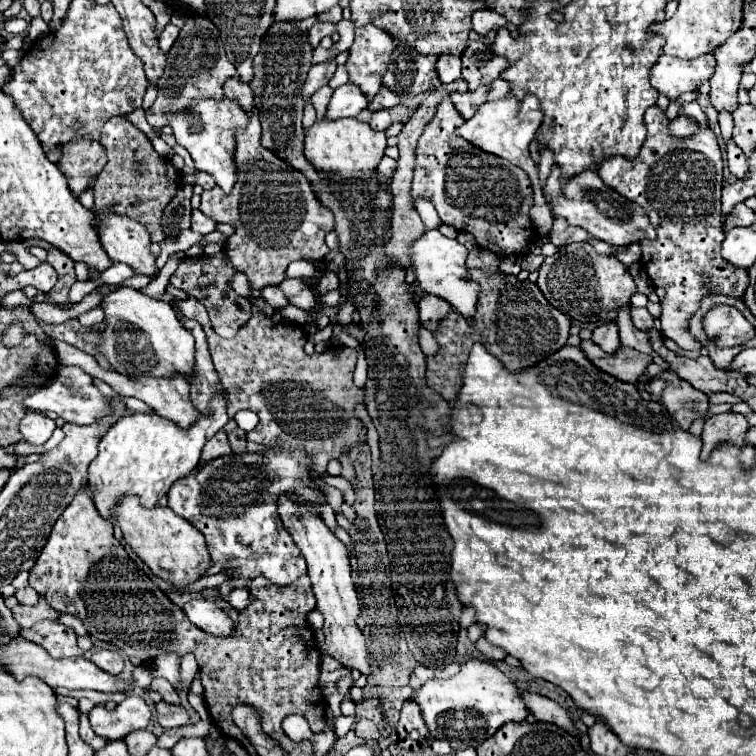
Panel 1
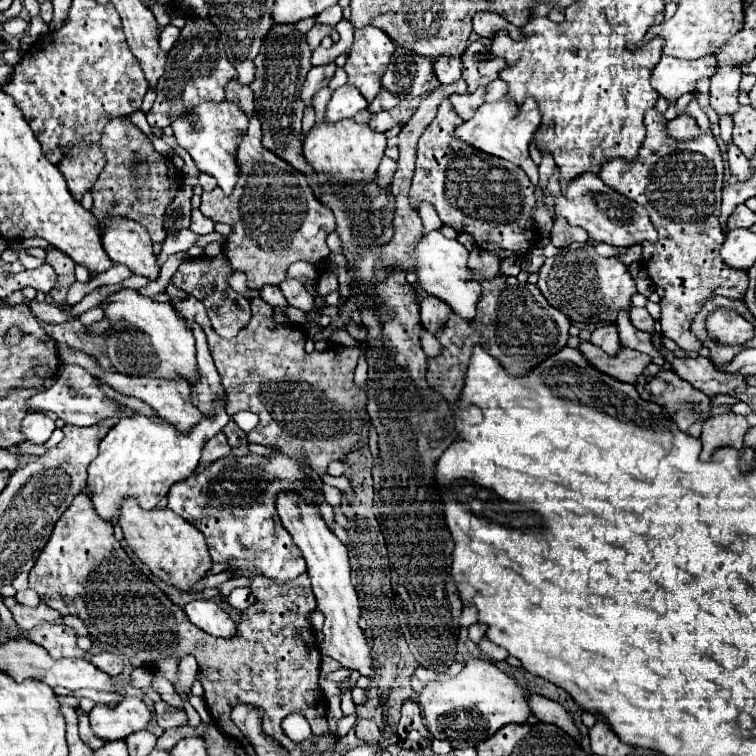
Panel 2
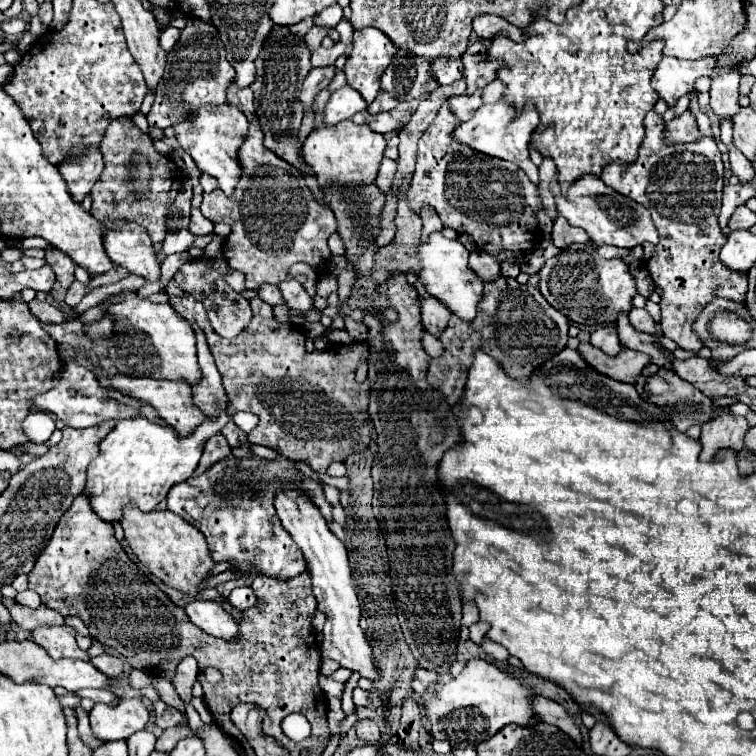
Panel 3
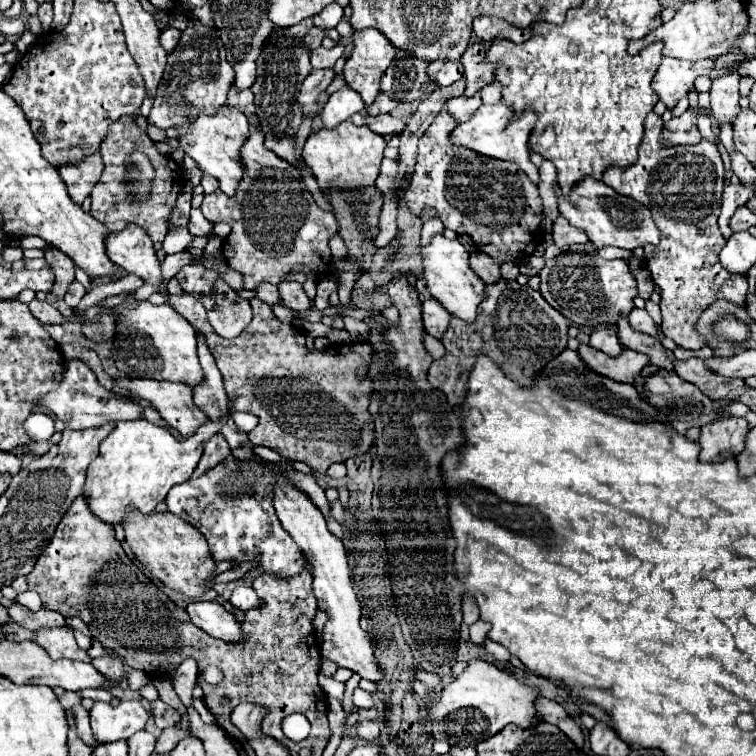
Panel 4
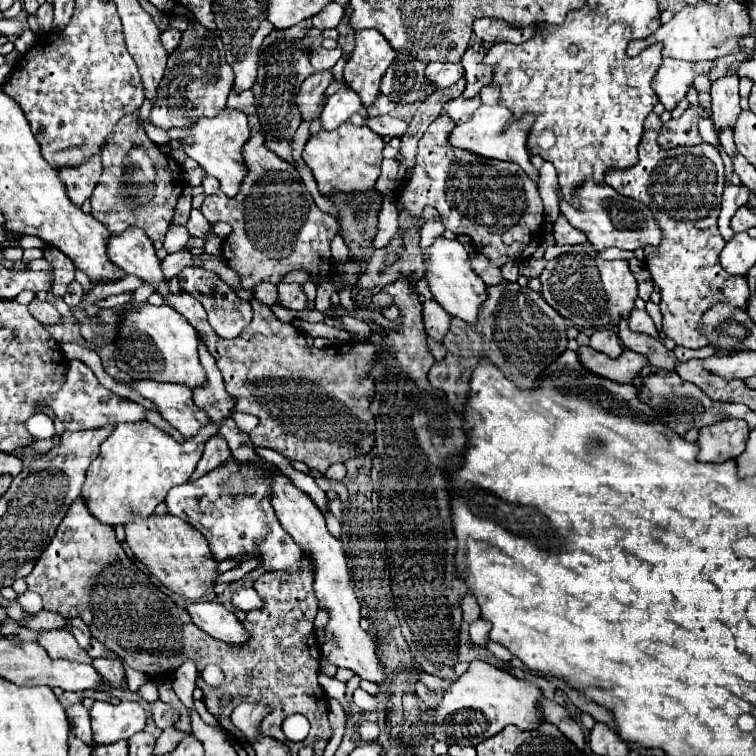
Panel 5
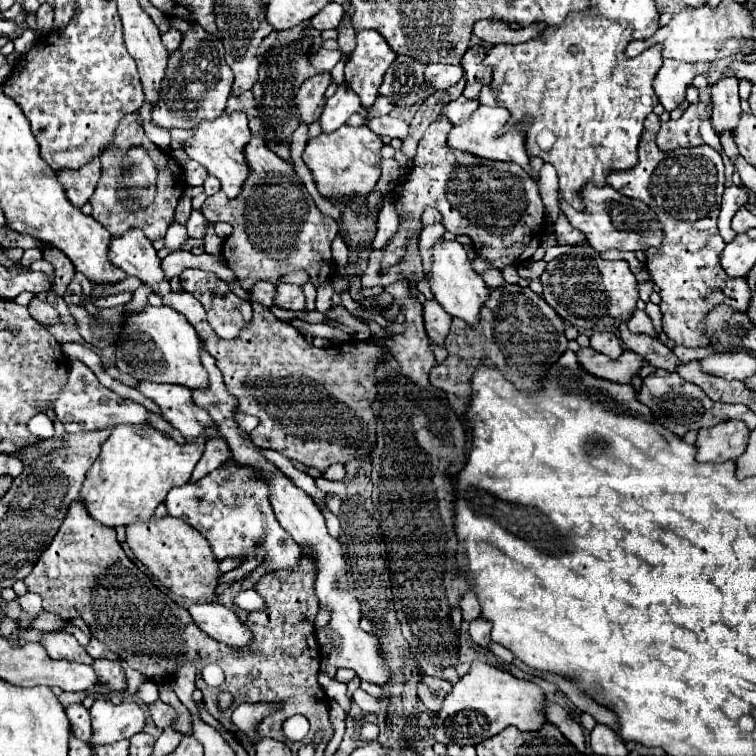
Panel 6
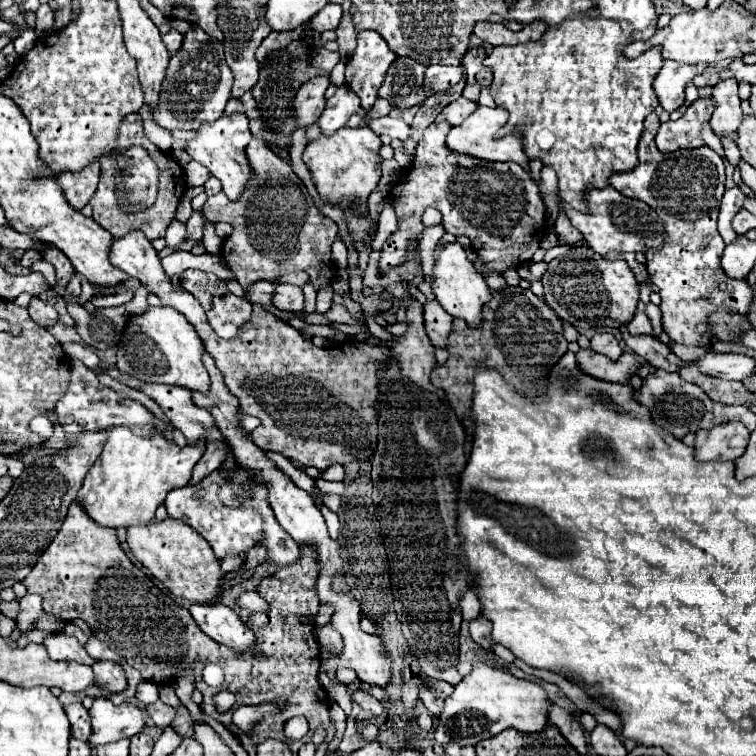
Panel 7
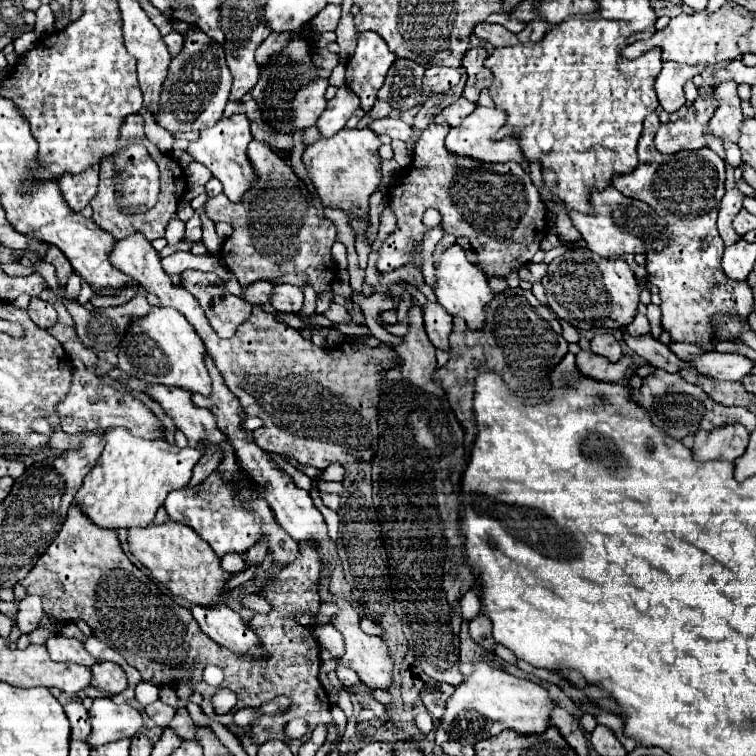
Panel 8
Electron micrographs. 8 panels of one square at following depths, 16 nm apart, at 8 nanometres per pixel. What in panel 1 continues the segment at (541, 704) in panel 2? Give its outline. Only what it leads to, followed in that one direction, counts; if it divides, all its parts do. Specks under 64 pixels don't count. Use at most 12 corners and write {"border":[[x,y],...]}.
{"border":[[524,692],[532,716],[578,738],[568,712],[554,700]]}

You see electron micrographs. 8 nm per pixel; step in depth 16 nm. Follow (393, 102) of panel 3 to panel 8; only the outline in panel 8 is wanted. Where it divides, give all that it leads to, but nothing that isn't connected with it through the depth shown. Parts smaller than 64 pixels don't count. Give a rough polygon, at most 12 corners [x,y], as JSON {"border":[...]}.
{"border":[[376,100],[374,108],[360,120],[358,128],[392,112],[388,102]]}

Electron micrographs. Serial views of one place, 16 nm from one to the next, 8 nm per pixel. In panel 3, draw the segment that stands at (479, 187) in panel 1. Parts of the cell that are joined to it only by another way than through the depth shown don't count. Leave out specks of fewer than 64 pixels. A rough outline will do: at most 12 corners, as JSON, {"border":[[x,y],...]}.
{"border":[[444,102],[406,192],[498,262],[530,254],[538,188],[456,144]]}

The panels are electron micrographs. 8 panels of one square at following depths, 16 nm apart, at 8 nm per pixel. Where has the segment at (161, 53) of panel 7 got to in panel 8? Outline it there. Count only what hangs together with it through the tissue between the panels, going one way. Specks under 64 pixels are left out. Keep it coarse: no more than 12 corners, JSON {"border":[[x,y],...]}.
{"border":[[122,16],[144,108],[160,112],[172,60],[148,16]]}

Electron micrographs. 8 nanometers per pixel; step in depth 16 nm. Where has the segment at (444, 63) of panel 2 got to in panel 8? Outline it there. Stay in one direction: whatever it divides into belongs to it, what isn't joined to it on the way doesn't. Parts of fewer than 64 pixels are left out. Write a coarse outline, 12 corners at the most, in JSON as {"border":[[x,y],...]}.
{"border":[[432,66],[422,88],[426,94],[444,94],[460,80],[460,68]]}

